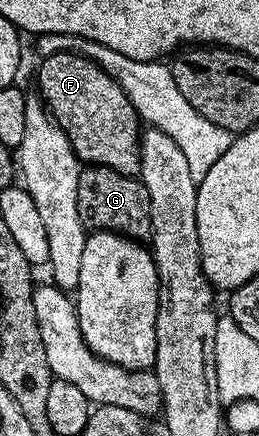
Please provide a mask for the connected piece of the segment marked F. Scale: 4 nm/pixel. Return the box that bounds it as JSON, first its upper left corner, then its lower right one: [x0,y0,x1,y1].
[37,52,142,176]

